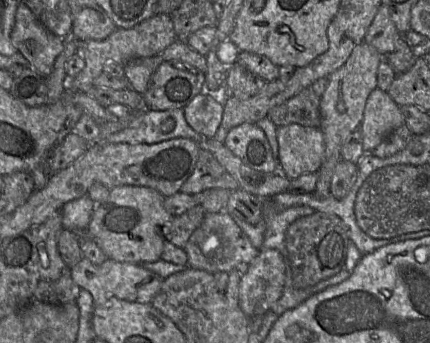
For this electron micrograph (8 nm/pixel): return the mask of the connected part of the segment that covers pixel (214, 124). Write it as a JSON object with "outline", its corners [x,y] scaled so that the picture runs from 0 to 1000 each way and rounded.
{"outline":[[[484,274],[456,277],[426,315],[435,359],[467,397],[498,402],[514,364],[519,297]]]}

